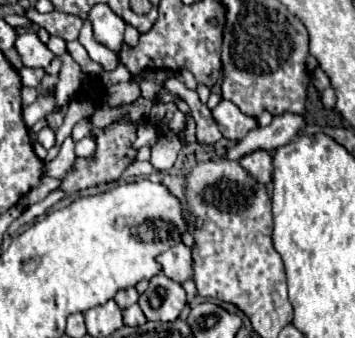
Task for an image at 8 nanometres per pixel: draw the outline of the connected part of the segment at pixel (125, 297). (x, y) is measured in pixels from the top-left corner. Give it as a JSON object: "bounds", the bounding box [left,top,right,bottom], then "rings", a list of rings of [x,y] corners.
{"bounds":[114,287,138,309],"rings":[[[128,287],[128,289],[118,291],[116,297],[114,297],[114,301],[118,303],[120,309],[126,309],[126,307],[134,305],[134,303],[138,301],[138,291],[136,291],[136,287]]]}

